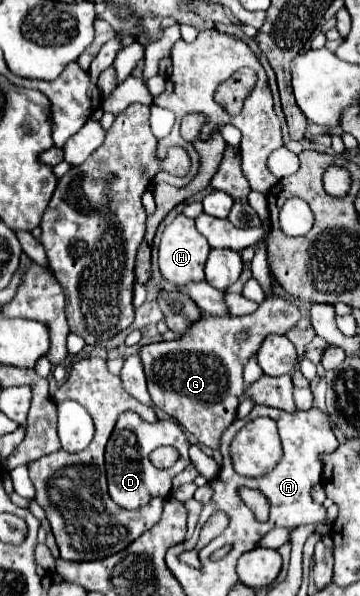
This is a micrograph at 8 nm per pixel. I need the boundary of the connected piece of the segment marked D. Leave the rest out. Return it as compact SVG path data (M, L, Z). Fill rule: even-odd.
M134 411L120 413L116 427L110 435L110 441L106 445L106 473L108 473L108 489L110 489L112 501L124 509L140 509L148 505L150 499L154 497L166 499L172 489L172 477L184 471L186 465L190 463L188 449L190 449L188 437L180 429L180 425L176 425L172 419L160 419L158 423L146 423ZM162 445L172 445L180 453L172 469L156 469L148 459L148 455L156 447L162 447Z

